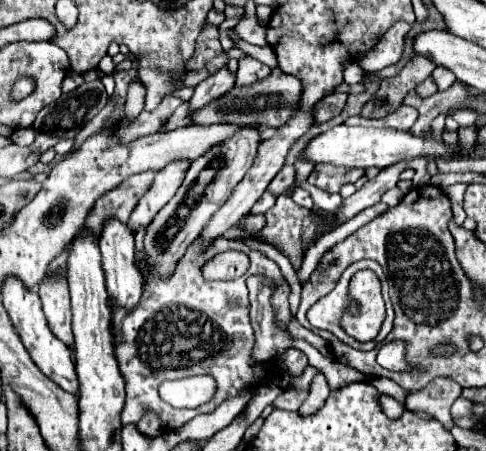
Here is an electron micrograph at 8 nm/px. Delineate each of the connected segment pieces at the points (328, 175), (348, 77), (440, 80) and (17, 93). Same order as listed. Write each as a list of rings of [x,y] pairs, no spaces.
[[[317,166],[309,175],[312,185],[325,192],[339,192],[343,184],[357,182],[365,172],[359,168],[339,168],[339,166]]]
[[[356,62],[345,64],[343,71],[344,81],[347,84],[358,84],[363,79],[364,70]]]
[[[437,66],[437,68],[433,70],[431,78],[433,78],[433,82],[435,82],[435,86],[437,86],[438,91],[446,90],[456,80],[455,75],[450,70],[447,70],[447,68],[442,66]]]
[[[21,78],[21,80],[17,80],[17,84],[13,88],[13,98],[21,100],[31,92],[33,92],[33,80],[31,78]]]

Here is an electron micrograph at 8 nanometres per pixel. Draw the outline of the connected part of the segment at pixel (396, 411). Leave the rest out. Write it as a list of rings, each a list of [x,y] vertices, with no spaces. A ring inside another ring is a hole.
[[[381,396],[381,398],[379,398],[379,404],[381,404],[383,412],[385,412],[385,414],[387,414],[391,420],[401,418],[401,416],[403,416],[403,412],[407,410],[403,402],[399,402],[399,400],[391,398],[391,396]]]

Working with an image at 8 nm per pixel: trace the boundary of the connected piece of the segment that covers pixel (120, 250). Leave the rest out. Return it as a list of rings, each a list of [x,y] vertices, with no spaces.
[[[107,218],[103,222],[103,228],[101,228],[99,246],[101,246],[101,254],[103,254],[103,270],[105,270],[105,276],[107,276],[109,298],[115,300],[117,304],[121,304],[127,310],[135,308],[135,304],[139,302],[141,292],[143,292],[143,274],[135,268],[135,262],[133,262],[133,258],[135,258],[135,238],[133,238],[131,228],[117,218]]]

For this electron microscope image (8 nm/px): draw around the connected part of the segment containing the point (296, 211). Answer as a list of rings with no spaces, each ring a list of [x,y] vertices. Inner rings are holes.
[[[281,194],[277,198],[275,206],[265,214],[265,226],[259,232],[255,232],[255,238],[259,238],[259,240],[271,244],[273,248],[277,248],[279,252],[283,252],[289,258],[289,262],[293,264],[293,268],[299,270],[303,256],[305,256],[305,250],[323,234],[327,224],[329,222],[325,218],[321,218],[315,210],[297,206],[289,194]]]

